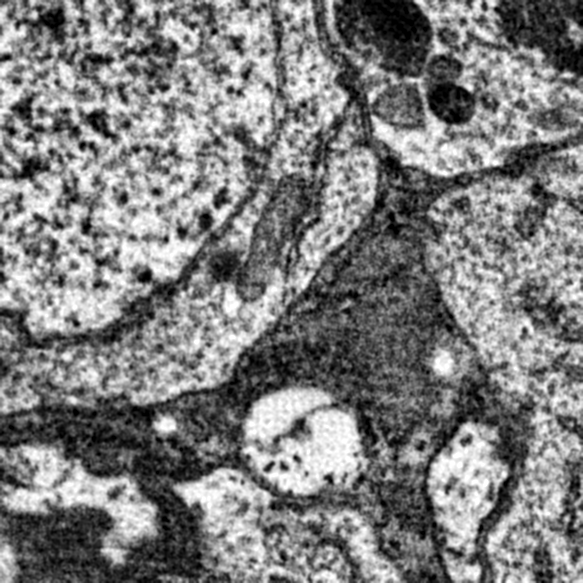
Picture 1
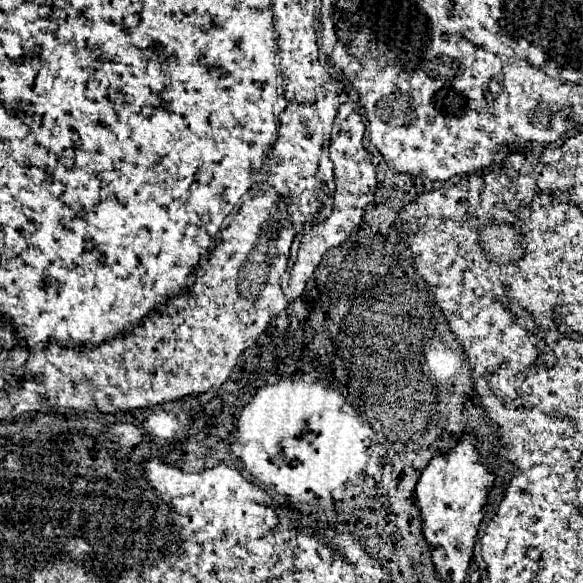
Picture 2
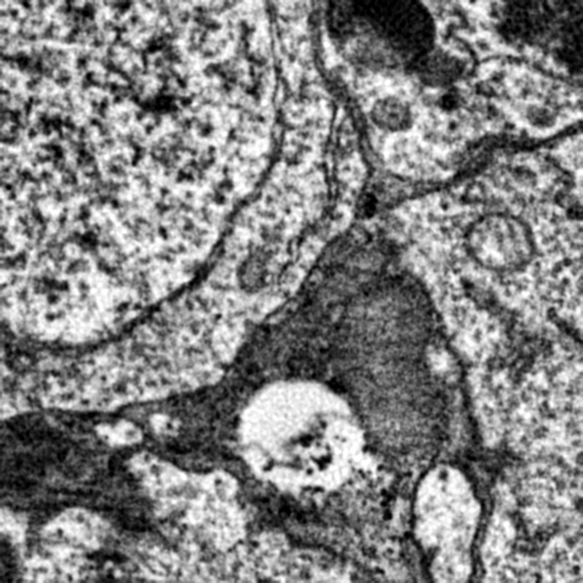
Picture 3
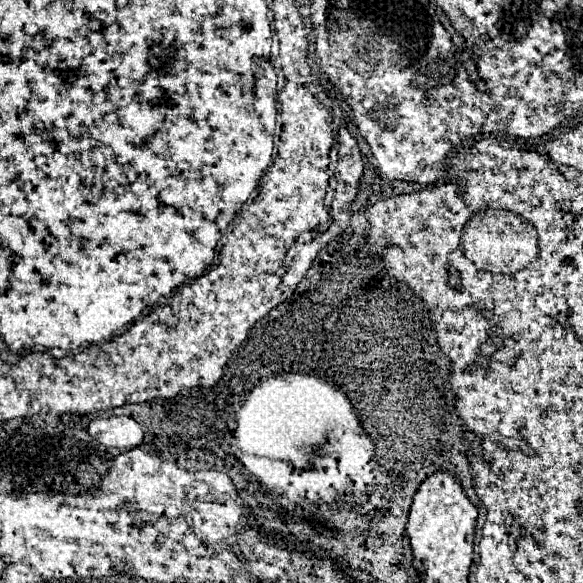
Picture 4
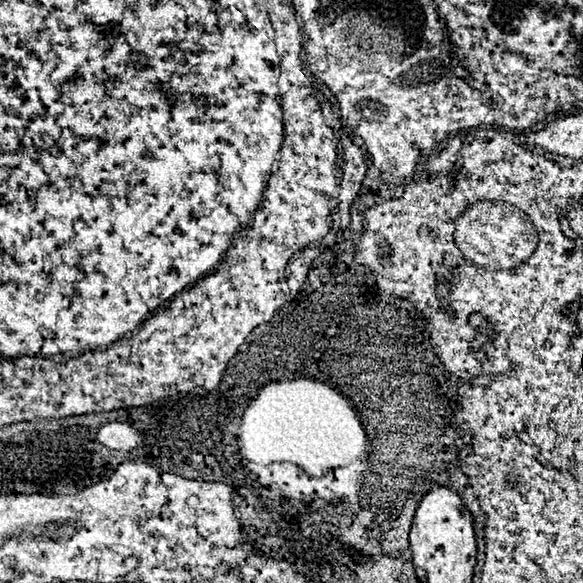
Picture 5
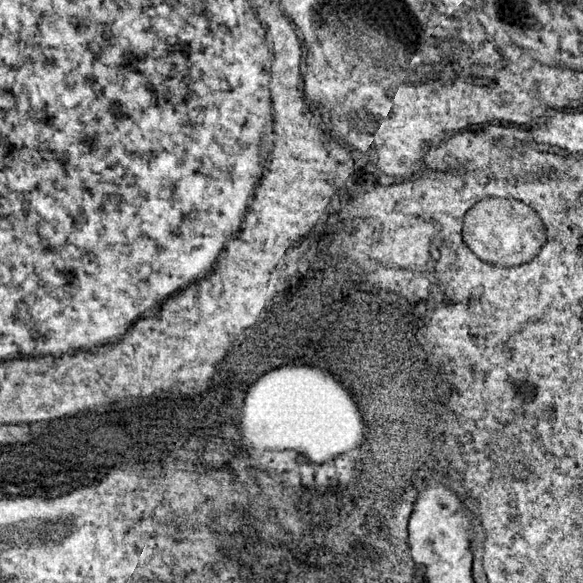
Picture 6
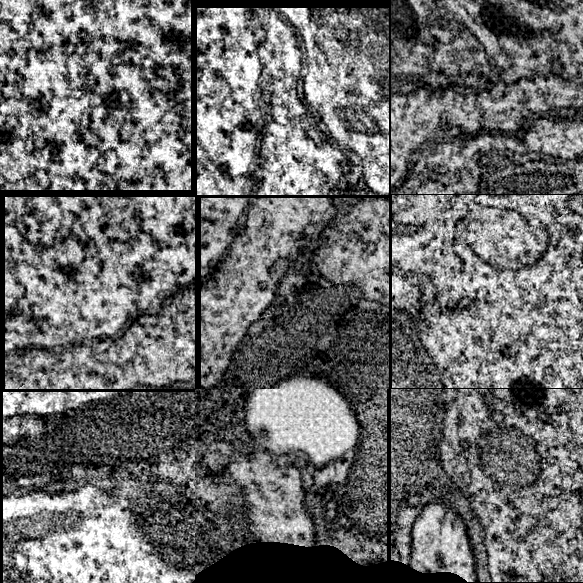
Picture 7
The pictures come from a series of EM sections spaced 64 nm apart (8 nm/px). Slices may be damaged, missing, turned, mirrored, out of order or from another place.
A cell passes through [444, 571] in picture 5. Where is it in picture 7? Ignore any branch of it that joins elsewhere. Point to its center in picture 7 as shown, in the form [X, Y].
[443, 558]

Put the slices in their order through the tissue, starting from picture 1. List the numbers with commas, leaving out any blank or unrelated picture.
1, 2, 3, 4, 5, 6, 7

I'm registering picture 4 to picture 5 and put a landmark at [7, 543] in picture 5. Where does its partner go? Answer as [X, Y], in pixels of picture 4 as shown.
[2, 538]

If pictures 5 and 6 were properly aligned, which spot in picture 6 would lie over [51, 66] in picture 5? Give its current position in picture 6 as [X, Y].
[42, 69]

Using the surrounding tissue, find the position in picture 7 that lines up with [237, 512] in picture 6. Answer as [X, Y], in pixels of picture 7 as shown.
[237, 516]

